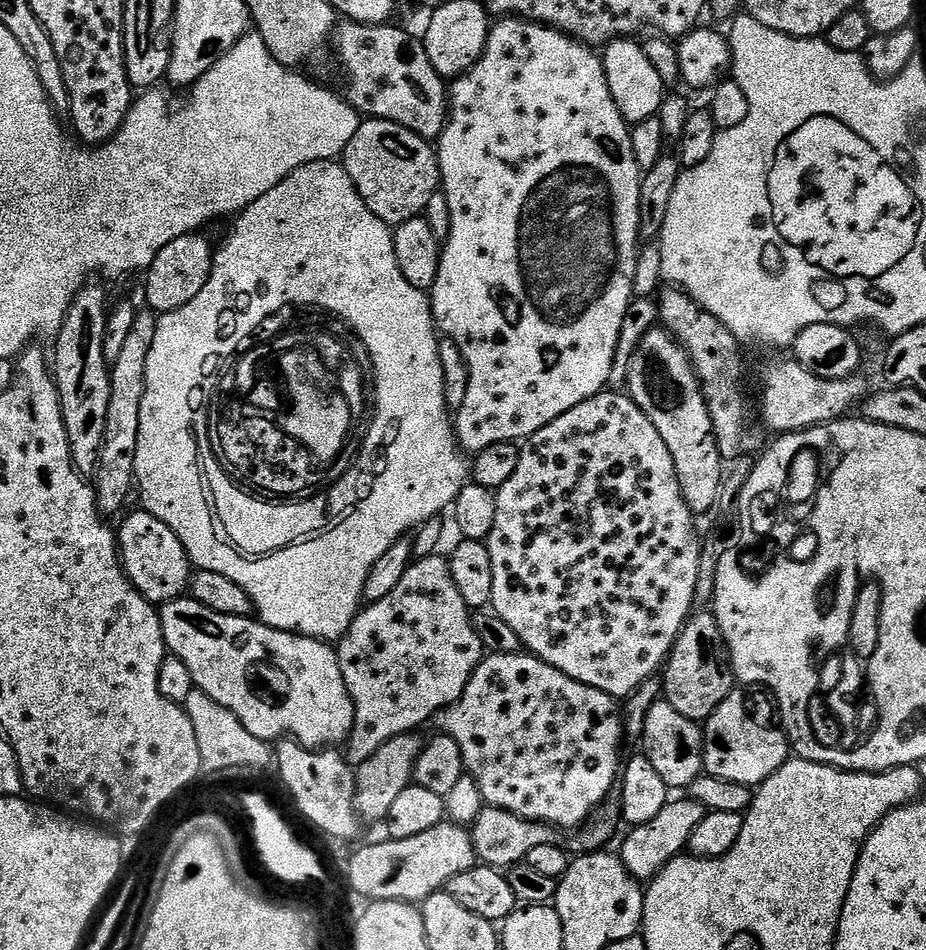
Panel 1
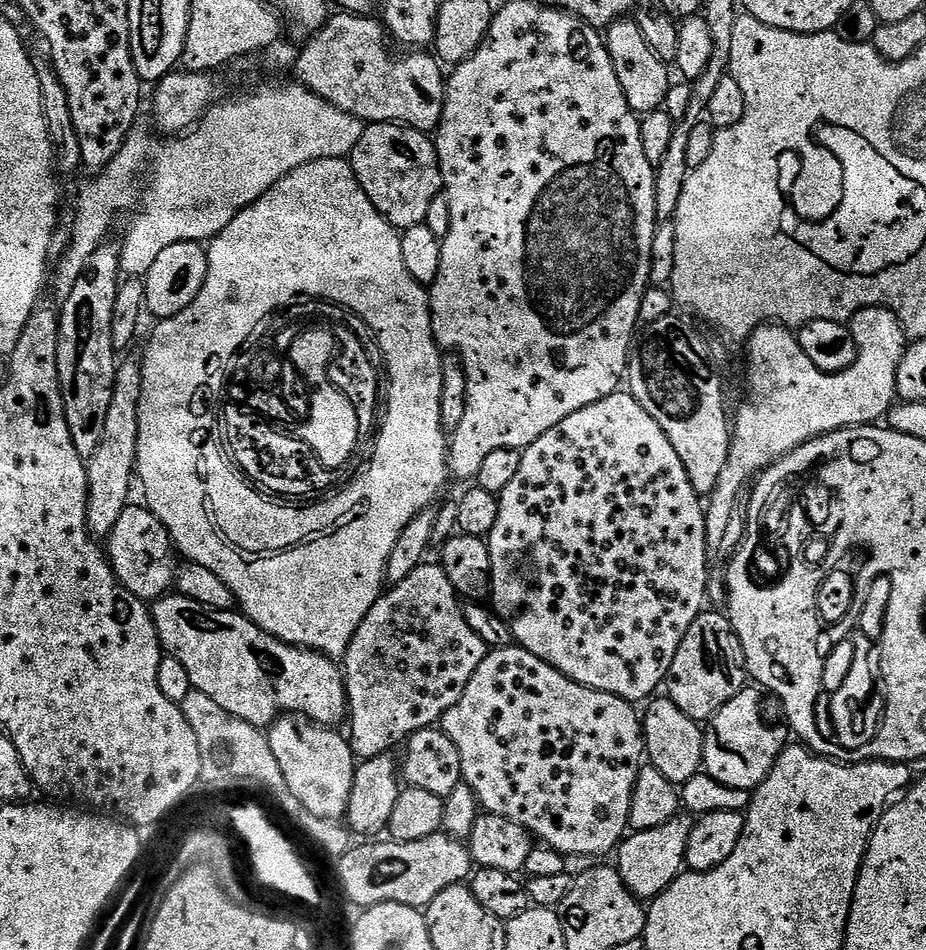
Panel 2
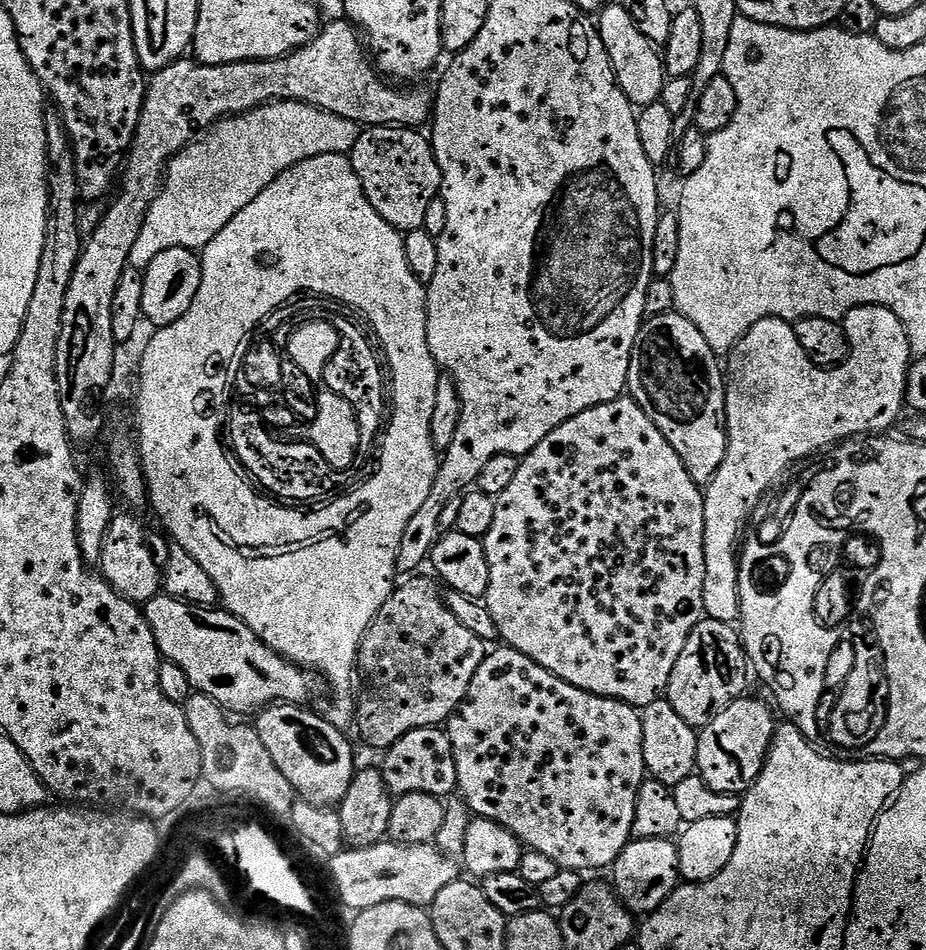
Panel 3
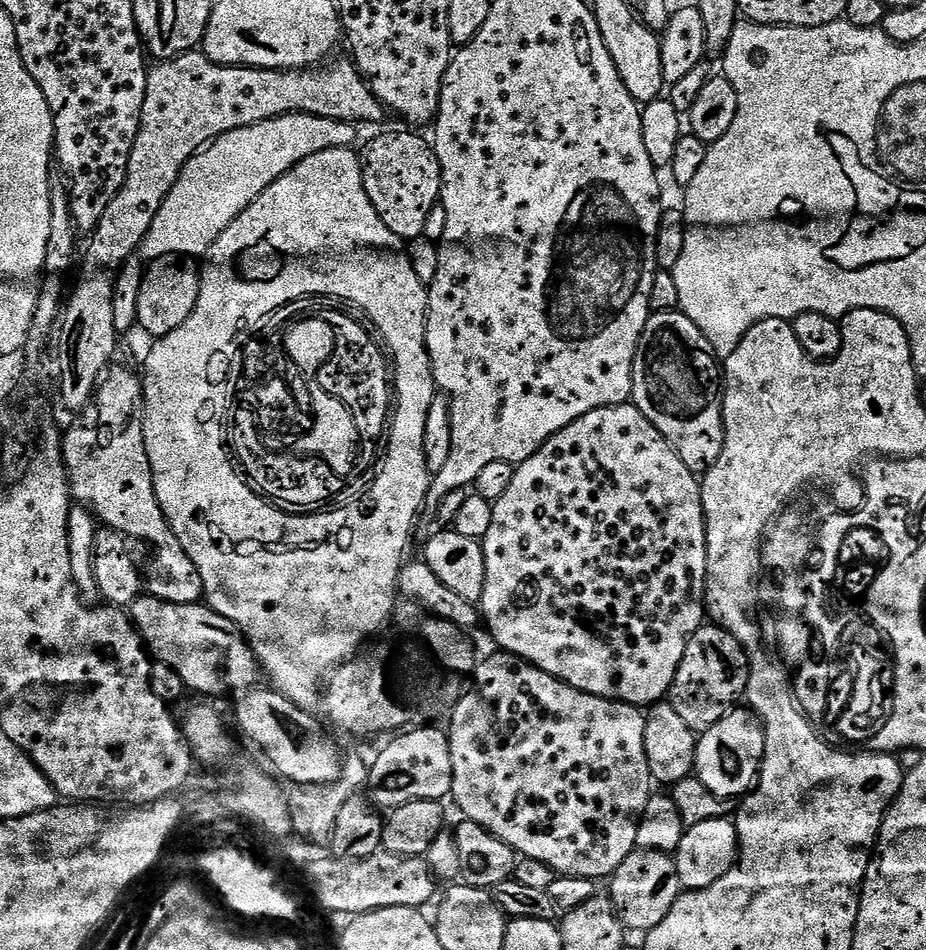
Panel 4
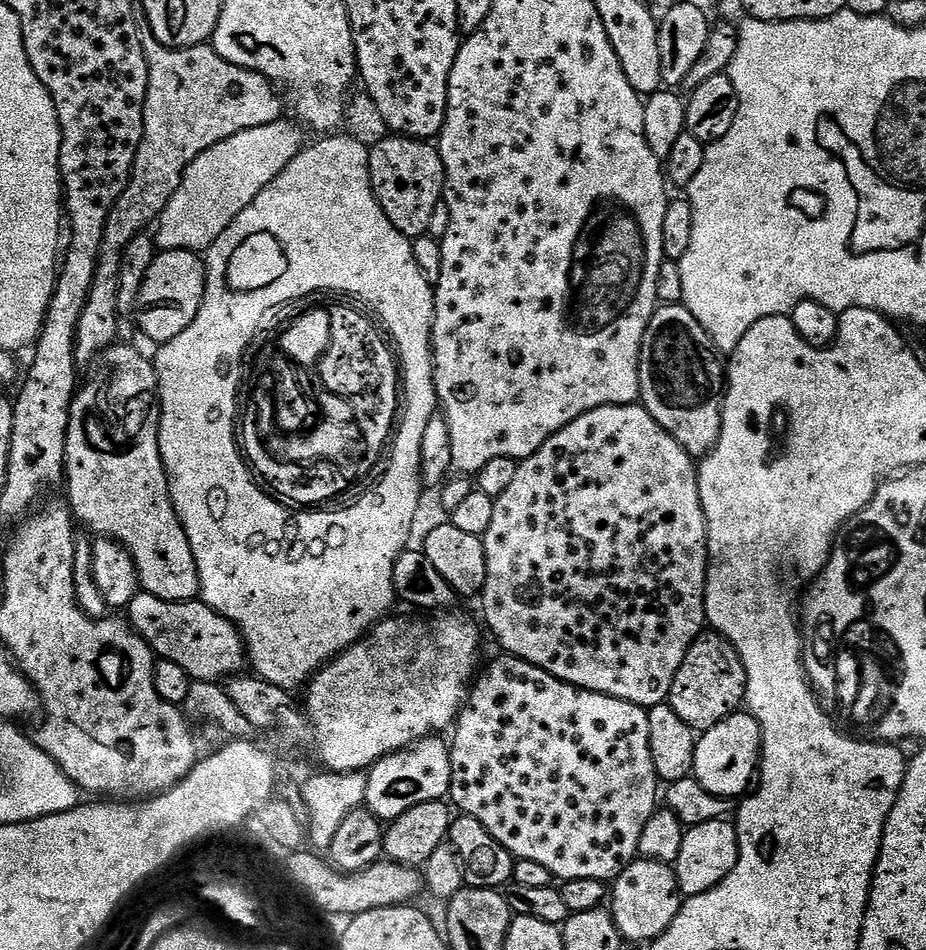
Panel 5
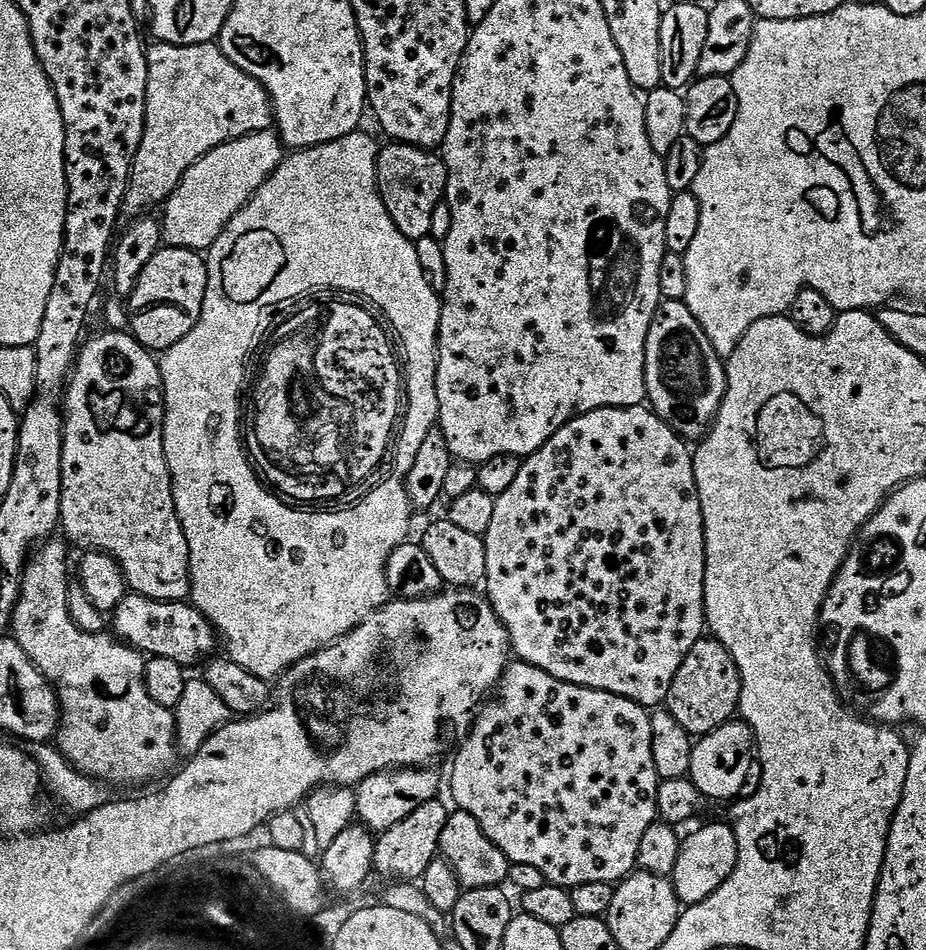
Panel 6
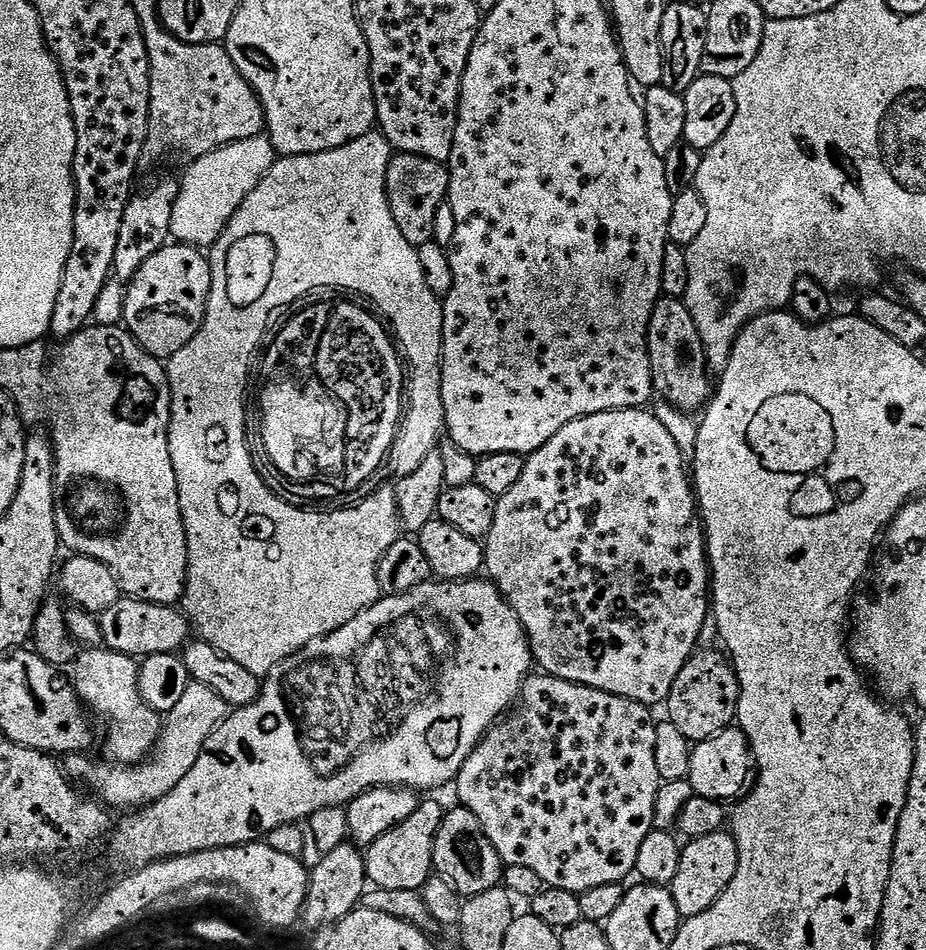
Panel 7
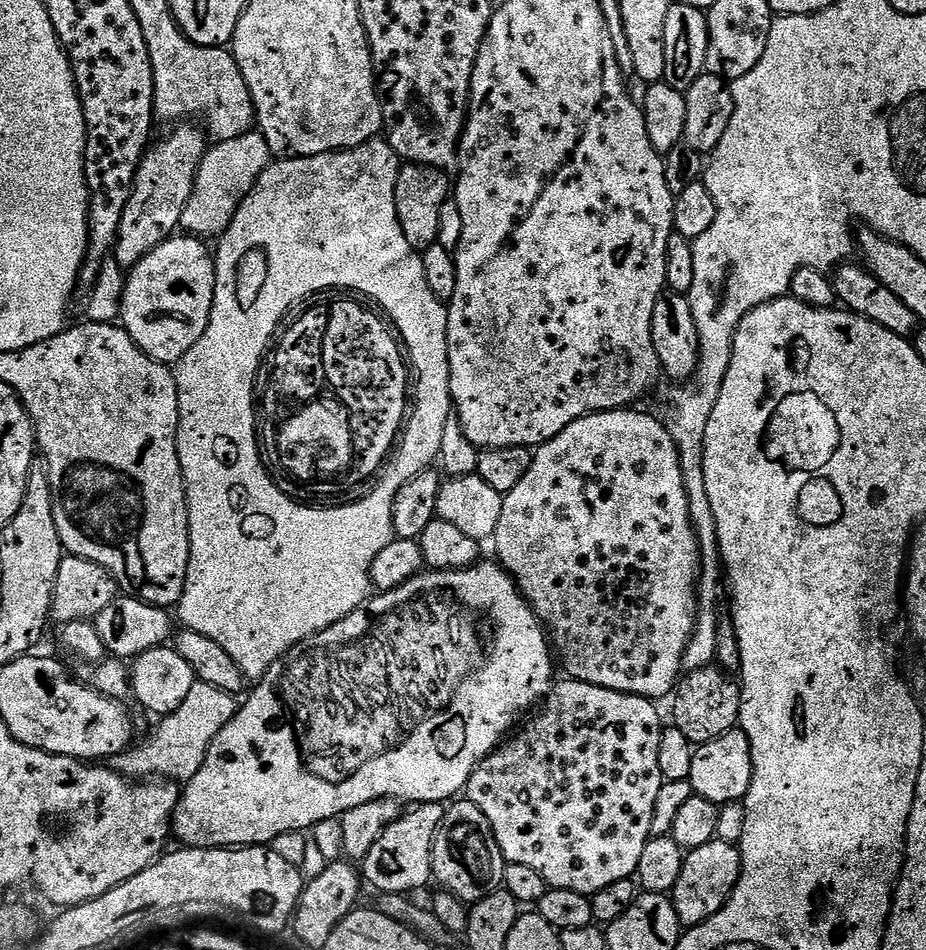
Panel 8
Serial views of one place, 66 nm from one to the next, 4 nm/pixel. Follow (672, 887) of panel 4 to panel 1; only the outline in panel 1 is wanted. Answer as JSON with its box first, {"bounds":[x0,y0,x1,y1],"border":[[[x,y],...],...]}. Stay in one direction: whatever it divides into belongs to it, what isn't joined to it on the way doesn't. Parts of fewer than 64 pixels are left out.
{"bounds":[618,798,706,882],"border":[[[685,798],[685,800],[669,799],[668,804],[655,815],[650,822],[633,827],[625,838],[624,845],[618,848],[618,855],[623,860],[626,870],[635,880],[651,882],[660,873],[668,861],[681,855],[687,849],[690,842],[690,834],[694,834],[698,822],[706,815],[706,809],[697,800]]]}

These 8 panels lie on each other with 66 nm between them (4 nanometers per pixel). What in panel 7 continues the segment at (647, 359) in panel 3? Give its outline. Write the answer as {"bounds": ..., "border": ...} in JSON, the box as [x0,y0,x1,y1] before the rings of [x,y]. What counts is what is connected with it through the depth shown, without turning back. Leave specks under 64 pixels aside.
{"bounds":[648,299,714,414],"border":[[[683,299],[657,300],[648,327],[648,353],[652,383],[663,403],[672,405],[680,412],[696,414],[712,399],[714,380],[708,371],[706,350],[702,346],[698,326],[694,326],[694,318],[690,318],[690,310]]]}

